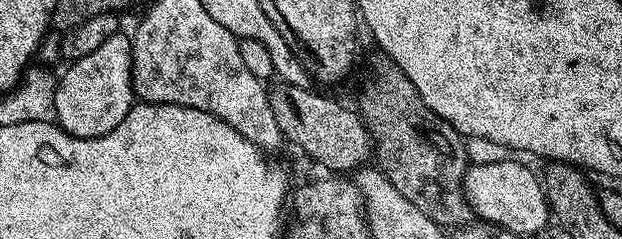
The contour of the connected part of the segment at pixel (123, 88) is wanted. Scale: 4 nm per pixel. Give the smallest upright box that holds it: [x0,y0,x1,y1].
[54,34,133,140]

